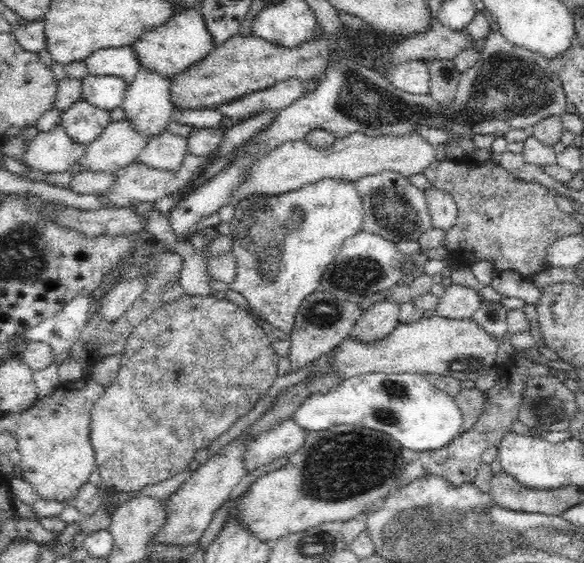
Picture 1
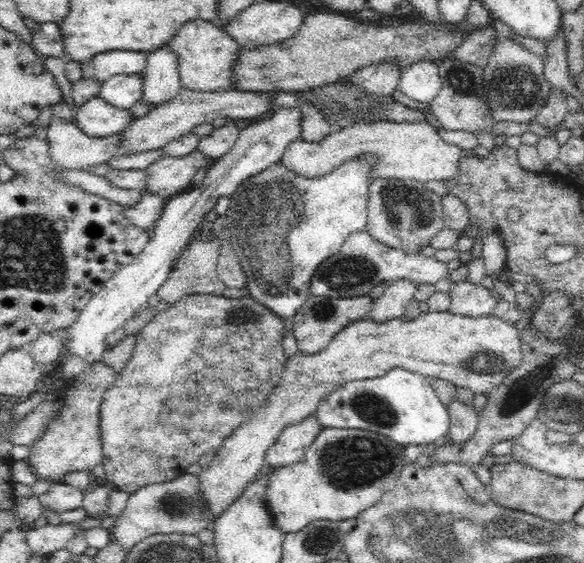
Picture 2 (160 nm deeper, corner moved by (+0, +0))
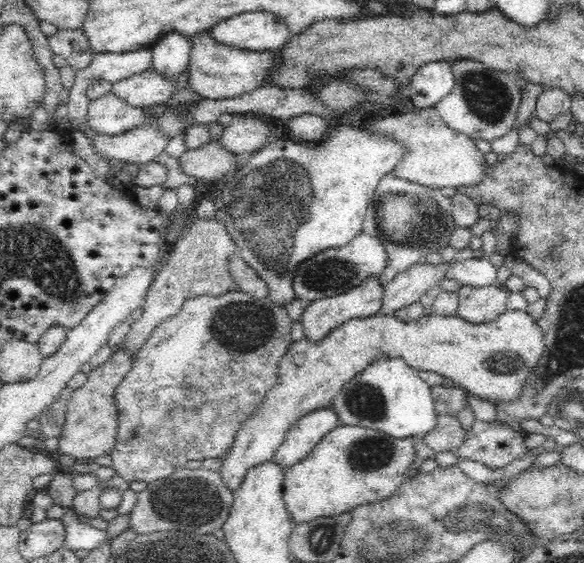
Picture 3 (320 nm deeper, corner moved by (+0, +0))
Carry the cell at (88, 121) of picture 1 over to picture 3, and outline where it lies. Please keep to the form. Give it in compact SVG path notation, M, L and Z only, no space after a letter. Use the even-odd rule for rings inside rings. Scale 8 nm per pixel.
M112 92L92 100L88 111L90 129L102 135L123 134L149 122L142 109L124 103Z

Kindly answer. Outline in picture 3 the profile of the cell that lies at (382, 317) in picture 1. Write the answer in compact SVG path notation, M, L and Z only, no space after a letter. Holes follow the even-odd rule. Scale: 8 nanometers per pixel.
M423 261L398 273L388 284L383 285L381 312L394 312L418 302L422 295L439 287L447 278L449 262L430 263Z

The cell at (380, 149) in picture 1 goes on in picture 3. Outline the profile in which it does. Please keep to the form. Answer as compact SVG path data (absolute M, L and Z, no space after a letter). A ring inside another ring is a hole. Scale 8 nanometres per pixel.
M434 107L406 110L402 113L373 117L370 129L378 135L400 141L406 147L402 162L394 168L398 178L430 188L458 188L482 183L486 176L486 156L474 140L462 132L450 129Z

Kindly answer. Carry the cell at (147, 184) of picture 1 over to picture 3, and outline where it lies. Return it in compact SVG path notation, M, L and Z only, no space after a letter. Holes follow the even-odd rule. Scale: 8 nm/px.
M215 141L198 149L188 149L179 162L184 173L204 186L220 183L239 170L238 156Z

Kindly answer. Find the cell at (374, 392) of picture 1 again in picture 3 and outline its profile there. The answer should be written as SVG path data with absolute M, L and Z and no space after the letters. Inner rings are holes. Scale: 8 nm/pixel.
M378 356L361 374L354 376L336 393L331 407L342 425L380 430L394 438L426 435L434 427L436 414L430 386L403 358Z

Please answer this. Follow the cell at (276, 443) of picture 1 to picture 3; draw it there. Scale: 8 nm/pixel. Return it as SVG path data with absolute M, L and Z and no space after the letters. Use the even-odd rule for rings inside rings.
M331 406L309 412L287 430L284 442L276 450L273 461L283 468L300 462L339 424L338 414Z

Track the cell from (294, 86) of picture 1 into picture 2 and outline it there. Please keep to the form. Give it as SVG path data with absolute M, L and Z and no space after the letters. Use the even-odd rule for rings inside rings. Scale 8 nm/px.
M182 87L178 95L165 104L154 107L142 118L136 118L128 128L122 131L122 147L127 152L142 153L148 150L163 148L172 140L188 134L202 123L213 123L215 119L224 116L232 121L240 119L255 119L269 110L267 98L256 91L230 92L197 92Z

